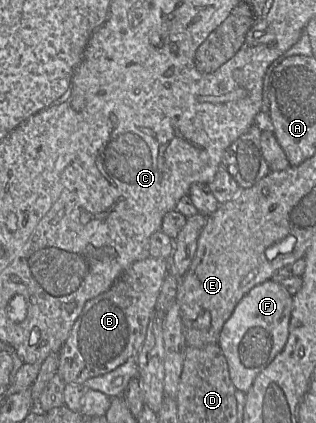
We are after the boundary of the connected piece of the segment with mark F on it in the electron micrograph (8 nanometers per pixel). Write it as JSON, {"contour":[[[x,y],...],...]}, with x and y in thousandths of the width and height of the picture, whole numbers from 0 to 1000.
{"contour":[[[864,660],[801,678],[750,716],[690,804],[747,920],[782,929],[816,884],[896,827],[915,794],[924,728],[927,700]]]}

